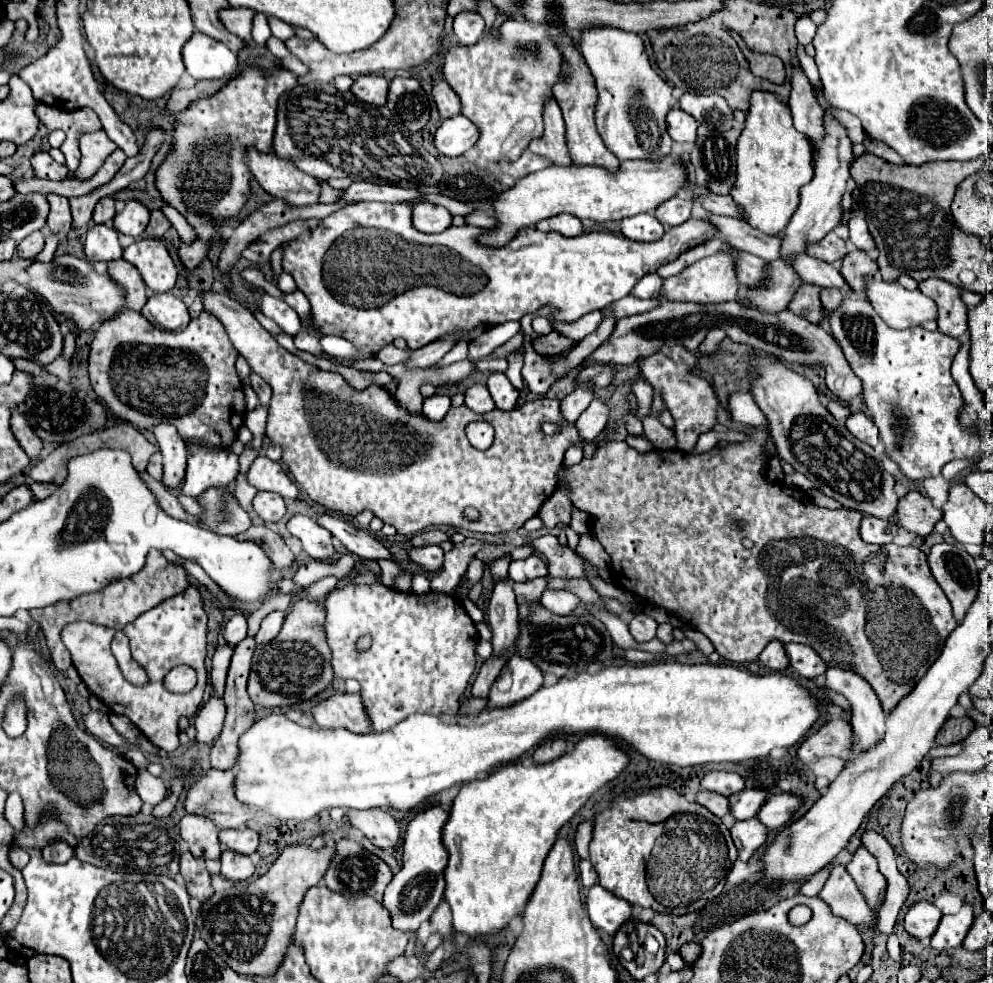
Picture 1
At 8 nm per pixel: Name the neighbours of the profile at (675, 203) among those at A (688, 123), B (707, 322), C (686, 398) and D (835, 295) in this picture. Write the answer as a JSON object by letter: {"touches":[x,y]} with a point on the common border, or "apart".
{"A":"apart","B":"apart","C":"apart","D":"apart"}

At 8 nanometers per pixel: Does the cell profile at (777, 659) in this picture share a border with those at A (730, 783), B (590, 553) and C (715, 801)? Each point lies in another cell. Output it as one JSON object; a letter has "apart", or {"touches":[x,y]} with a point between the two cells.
{"A":"apart","B":"apart","C":"apart"}

